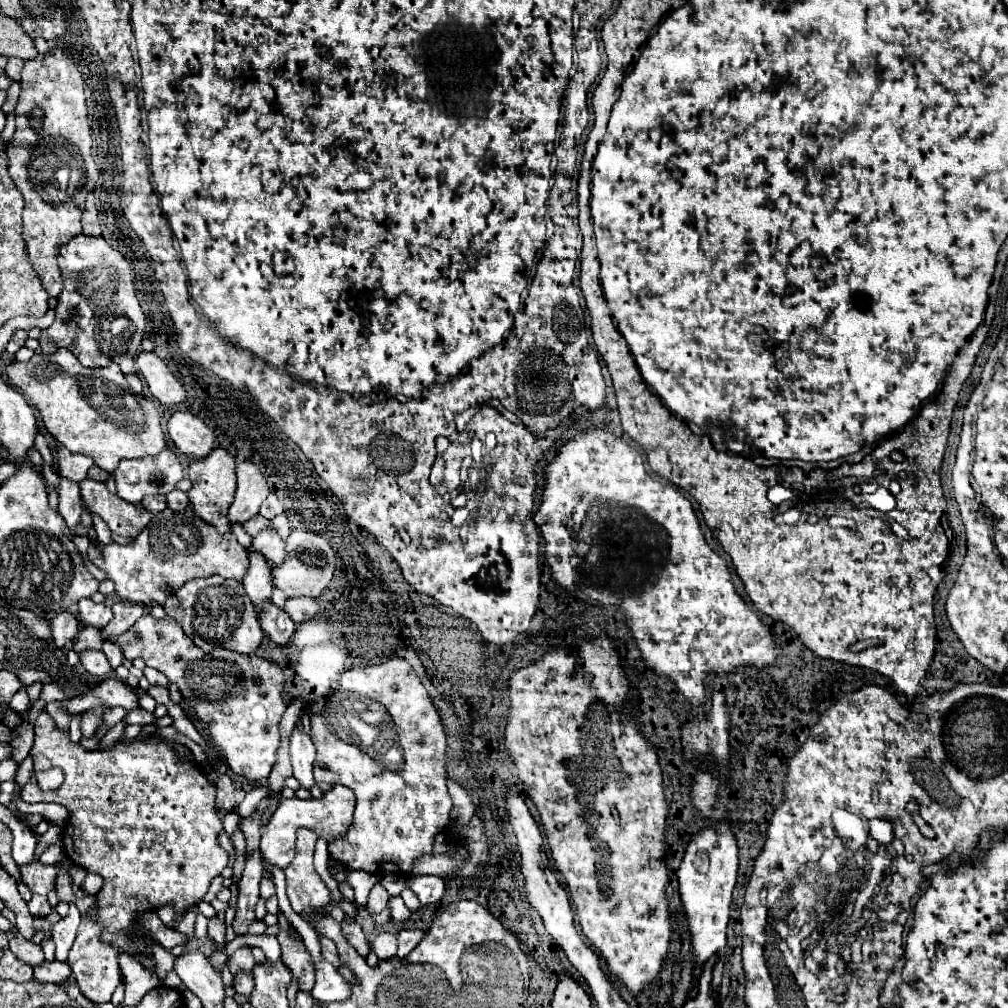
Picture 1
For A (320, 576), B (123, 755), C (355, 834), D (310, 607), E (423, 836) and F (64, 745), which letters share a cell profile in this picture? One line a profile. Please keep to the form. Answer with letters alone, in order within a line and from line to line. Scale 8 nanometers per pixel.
A
B F
C E
D

